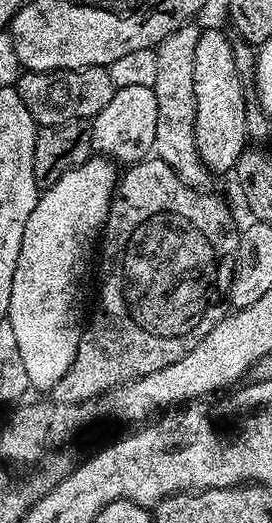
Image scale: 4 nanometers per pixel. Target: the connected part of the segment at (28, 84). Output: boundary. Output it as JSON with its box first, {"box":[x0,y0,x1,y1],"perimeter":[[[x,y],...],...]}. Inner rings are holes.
{"box":[17,65,116,127],"perimeter":[[[102,65],[84,69],[55,69],[51,73],[23,71],[20,72],[17,88],[21,103],[25,103],[39,127],[93,118],[108,105],[116,91],[113,79],[109,79],[109,71]]]}

